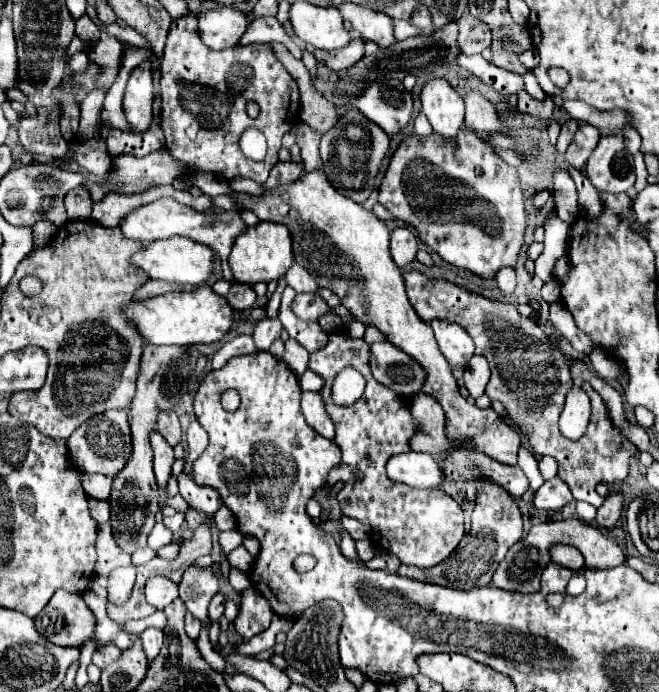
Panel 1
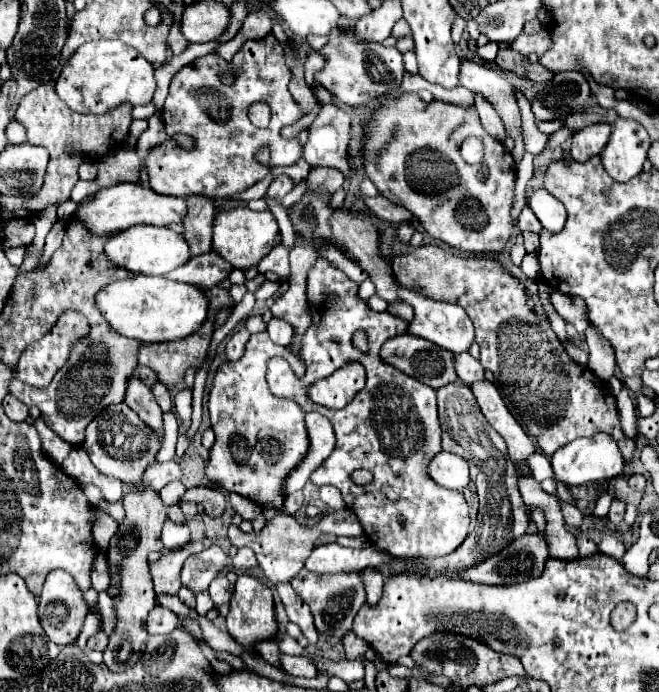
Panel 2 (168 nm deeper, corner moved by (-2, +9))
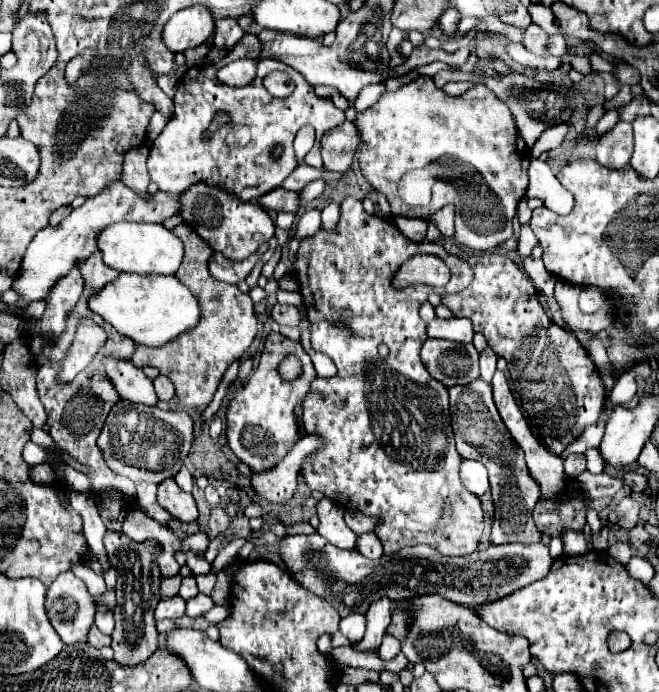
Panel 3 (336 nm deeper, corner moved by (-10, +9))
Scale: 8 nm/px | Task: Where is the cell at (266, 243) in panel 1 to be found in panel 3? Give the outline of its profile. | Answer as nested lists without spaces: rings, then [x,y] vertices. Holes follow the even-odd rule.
[[[203,182],[191,186],[191,190],[179,196],[181,202],[181,218],[191,226],[199,238],[203,238],[213,252],[223,254],[229,260],[245,260],[257,252],[257,240],[269,242],[273,238],[273,220],[259,204],[239,202],[239,198],[231,198],[231,194],[223,194],[223,190],[215,190],[215,186],[203,186]]]

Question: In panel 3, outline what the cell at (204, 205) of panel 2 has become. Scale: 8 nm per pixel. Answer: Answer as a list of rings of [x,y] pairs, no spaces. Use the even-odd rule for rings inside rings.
[[[175,228],[173,232],[179,234],[179,240],[185,246],[183,262],[175,272],[175,276],[191,292],[195,292],[195,298],[199,298],[199,308],[203,310],[203,318],[199,320],[199,326],[195,326],[195,330],[187,330],[187,334],[181,334],[179,338],[167,342],[167,346],[161,348],[137,346],[135,366],[157,368],[163,376],[167,376],[175,384],[177,398],[183,406],[205,408],[213,400],[213,394],[227,366],[243,358],[249,346],[253,344],[257,336],[257,316],[253,312],[253,300],[249,294],[243,294],[237,286],[211,278],[207,268],[211,258],[209,246],[191,228]]]

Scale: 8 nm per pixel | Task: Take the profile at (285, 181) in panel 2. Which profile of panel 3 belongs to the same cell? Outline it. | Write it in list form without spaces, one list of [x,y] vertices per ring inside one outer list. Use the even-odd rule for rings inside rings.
[[[285,188],[271,190],[271,194],[263,194],[263,198],[257,200],[265,210],[269,212],[299,212],[299,192],[291,192]]]

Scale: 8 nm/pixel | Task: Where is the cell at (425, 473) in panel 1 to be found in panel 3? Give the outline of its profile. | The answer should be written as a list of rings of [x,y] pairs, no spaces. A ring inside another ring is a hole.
[[[463,460],[461,464],[461,480],[469,492],[475,496],[483,496],[491,490],[487,468],[479,460]]]

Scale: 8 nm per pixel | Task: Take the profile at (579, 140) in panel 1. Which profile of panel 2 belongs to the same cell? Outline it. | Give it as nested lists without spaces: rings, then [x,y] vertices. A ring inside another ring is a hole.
[[[589,124],[581,128],[571,138],[571,150],[569,150],[571,158],[575,158],[575,162],[585,162],[591,156],[597,156],[605,148],[609,134],[611,134],[609,124]]]

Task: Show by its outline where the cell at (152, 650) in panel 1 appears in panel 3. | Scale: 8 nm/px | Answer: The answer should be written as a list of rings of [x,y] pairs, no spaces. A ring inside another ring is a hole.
[[[173,596],[173,598],[167,598],[167,600],[161,600],[155,608],[155,618],[157,620],[163,620],[163,618],[169,618],[169,620],[177,620],[185,614],[185,600],[181,596]]]

